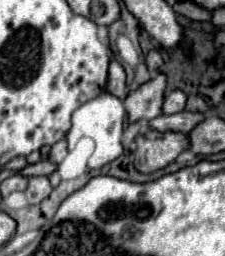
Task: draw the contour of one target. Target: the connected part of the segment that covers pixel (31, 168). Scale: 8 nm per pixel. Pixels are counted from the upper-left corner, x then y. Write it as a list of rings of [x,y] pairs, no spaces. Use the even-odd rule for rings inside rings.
[[[45,159],[45,161],[39,161],[39,163],[35,163],[35,165],[27,165],[27,167],[21,171],[21,175],[25,175],[25,177],[51,175],[55,169],[57,169],[57,165],[55,165],[53,161],[49,161],[49,159]]]

